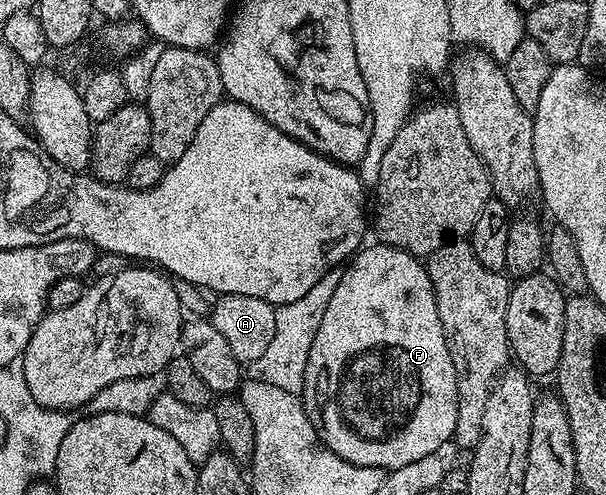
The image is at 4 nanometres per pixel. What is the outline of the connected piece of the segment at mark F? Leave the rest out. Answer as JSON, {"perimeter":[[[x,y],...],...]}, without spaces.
{"perimeter":[[[380,241],[374,244],[374,247],[362,246],[348,260],[342,273],[342,280],[336,286],[331,301],[328,302],[327,311],[319,324],[314,341],[311,342],[308,354],[303,402],[311,425],[315,425],[317,436],[325,442],[327,449],[331,449],[331,453],[343,457],[343,461],[351,461],[351,465],[382,467],[388,473],[403,465],[411,465],[411,461],[419,461],[419,457],[427,457],[427,453],[439,449],[439,445],[453,439],[457,420],[457,374],[451,361],[451,353],[447,349],[443,325],[439,321],[439,309],[435,305],[435,293],[426,264],[418,256],[398,247],[389,247]]]}

